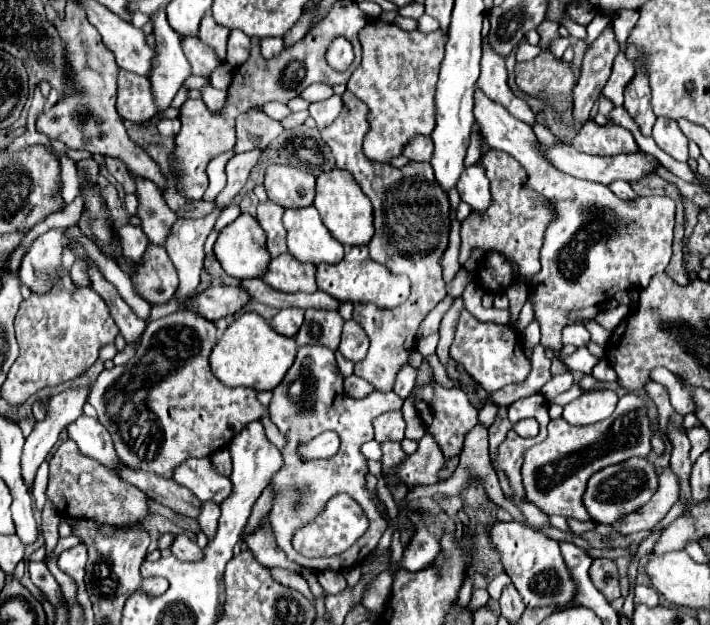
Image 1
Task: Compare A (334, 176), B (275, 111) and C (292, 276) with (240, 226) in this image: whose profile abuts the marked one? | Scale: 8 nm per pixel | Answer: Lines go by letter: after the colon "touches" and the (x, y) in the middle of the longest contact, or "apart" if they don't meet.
A: apart
B: apart
C: touches (267, 269)

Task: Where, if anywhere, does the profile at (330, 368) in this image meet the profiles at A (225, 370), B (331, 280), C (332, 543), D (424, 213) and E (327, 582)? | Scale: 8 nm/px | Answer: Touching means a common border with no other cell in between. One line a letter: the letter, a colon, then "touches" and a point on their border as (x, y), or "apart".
A: touches (287, 369)
B: apart
C: touches (321, 513)
D: touches (383, 391)
E: touches (331, 570)

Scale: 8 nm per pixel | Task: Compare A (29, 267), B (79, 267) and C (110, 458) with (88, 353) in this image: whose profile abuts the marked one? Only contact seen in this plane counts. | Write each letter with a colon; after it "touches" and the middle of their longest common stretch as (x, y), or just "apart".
A: touches (50, 286)
B: touches (74, 281)
C: apart

